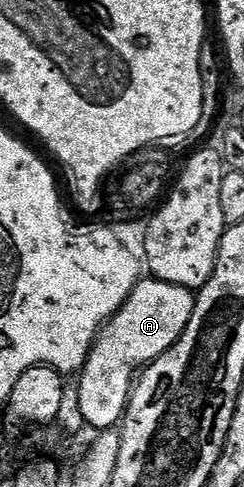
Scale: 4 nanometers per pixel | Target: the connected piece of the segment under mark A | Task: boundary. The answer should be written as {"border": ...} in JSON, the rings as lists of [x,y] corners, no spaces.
{"border":[[[147,276],[129,292],[119,311],[104,322],[77,378],[81,415],[91,430],[111,432],[122,423],[137,372],[156,362],[185,332],[196,297],[196,291]]]}

